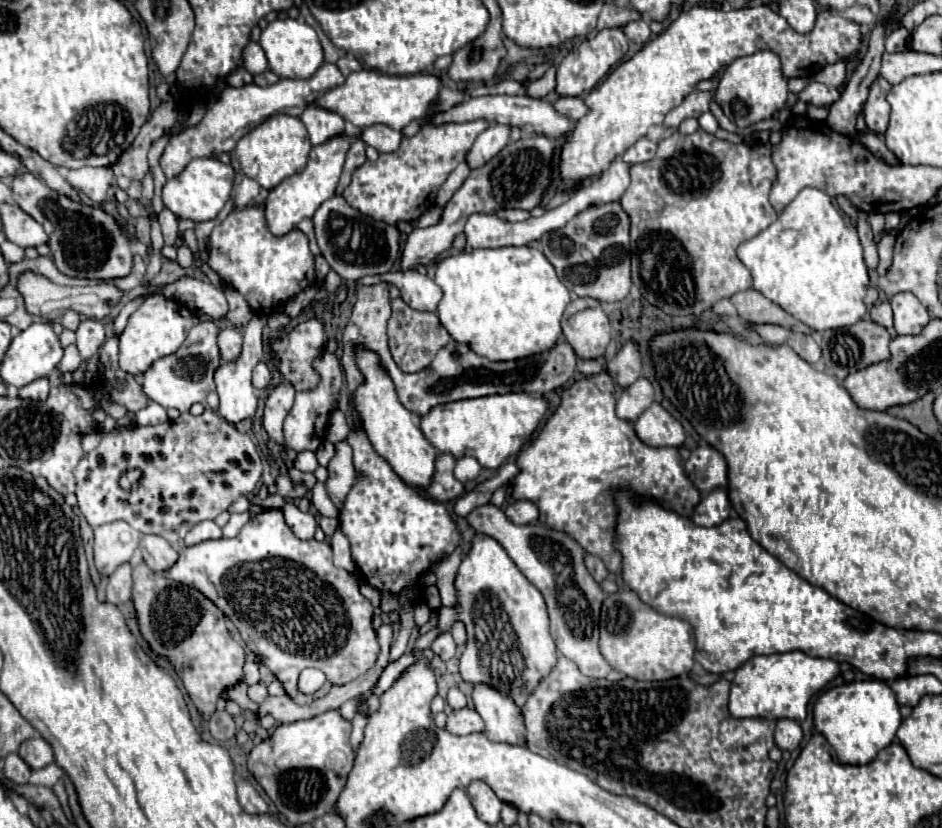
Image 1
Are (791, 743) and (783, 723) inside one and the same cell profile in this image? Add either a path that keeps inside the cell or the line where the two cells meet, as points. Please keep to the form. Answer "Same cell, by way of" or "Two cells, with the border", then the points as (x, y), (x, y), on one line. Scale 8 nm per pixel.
Same cell, by way of (795, 737)

